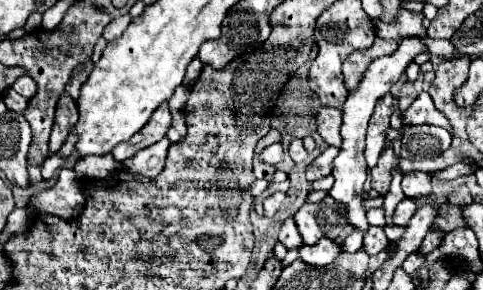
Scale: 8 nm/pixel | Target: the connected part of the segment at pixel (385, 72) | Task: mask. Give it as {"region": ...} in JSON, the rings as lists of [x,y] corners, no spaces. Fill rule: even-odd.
{"region":[[[404,38],[402,44],[398,46],[396,54],[390,54],[390,56],[382,56],[378,60],[374,60],[360,84],[350,92],[346,104],[344,104],[344,122],[340,126],[340,136],[342,136],[342,146],[340,146],[340,152],[338,156],[334,158],[334,164],[332,164],[332,174],[336,178],[332,190],[330,190],[330,196],[336,200],[336,202],[342,202],[346,206],[346,218],[348,218],[348,224],[356,230],[362,230],[366,232],[368,230],[368,220],[366,220],[366,208],[362,206],[362,186],[368,178],[368,168],[366,168],[366,162],[364,162],[364,136],[366,136],[366,128],[368,128],[368,120],[374,112],[374,106],[376,102],[386,96],[390,92],[390,88],[400,80],[402,72],[406,70],[406,66],[416,58],[416,54],[424,52],[426,46],[420,38]]]}

